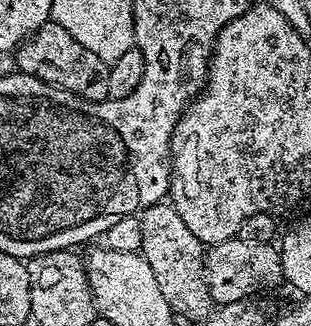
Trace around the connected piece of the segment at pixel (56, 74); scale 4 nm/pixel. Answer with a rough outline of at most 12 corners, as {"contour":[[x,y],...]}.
{"contour":[[47,23],[17,68],[83,101],[108,98],[108,62]]}

